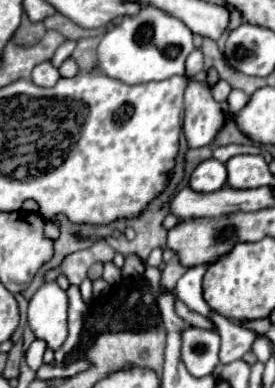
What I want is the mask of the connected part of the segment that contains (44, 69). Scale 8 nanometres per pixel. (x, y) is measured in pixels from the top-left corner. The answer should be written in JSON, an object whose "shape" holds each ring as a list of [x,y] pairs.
{"shape":[[[42,61],[32,71],[32,81],[40,87],[52,87],[60,79],[60,71],[52,65],[52,61]]]}

